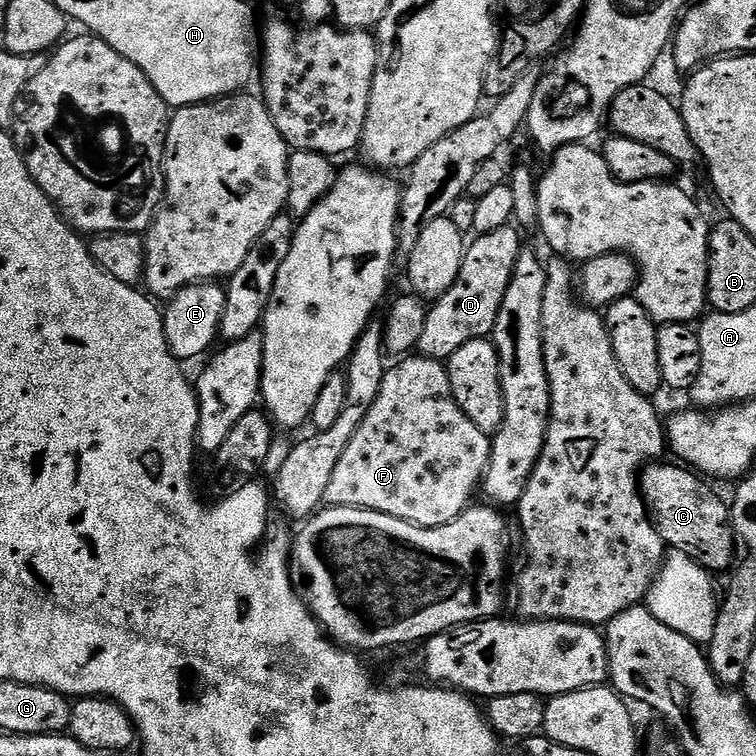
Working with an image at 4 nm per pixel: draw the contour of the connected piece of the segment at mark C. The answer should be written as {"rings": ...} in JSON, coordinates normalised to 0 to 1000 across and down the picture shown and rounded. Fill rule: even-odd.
{"rings":[[[892,611],[878,612],[853,615],[844,632],[844,644],[862,694],[885,726],[918,738],[918,743],[943,759],[962,758],[976,741],[976,716],[974,702],[968,700],[964,665],[914,620]]]}

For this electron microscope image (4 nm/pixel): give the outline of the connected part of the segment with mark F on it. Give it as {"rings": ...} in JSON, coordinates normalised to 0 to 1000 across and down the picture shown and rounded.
{"rings":[[[541,470],[515,485],[505,500],[500,526],[487,538],[479,563],[468,569],[463,590],[447,616],[437,643],[431,643],[429,667],[442,672],[483,672],[500,680],[516,680],[528,688],[552,693],[556,698],[590,696],[606,687],[626,665],[624,655],[636,644],[640,624],[648,611],[651,583],[601,532],[591,485],[566,471]]]}

